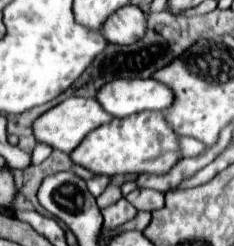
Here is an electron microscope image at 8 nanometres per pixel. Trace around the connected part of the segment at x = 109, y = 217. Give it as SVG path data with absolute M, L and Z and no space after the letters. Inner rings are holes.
M120 198L116 204L112 204L112 206L108 206L106 210L102 210L104 228L114 230L114 228L122 226L124 222L132 220L136 214L138 214L138 210L136 210L130 202L126 202L126 198Z

